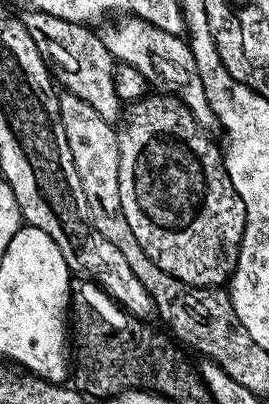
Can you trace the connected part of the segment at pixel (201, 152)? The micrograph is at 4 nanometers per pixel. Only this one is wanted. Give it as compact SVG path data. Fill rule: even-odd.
M166 92L148 93L146 97L139 98L126 107L125 117L117 130L119 155L121 156L121 168L119 169L121 212L125 212L125 220L129 220L129 228L133 228L133 236L137 236L137 244L141 244L145 256L149 256L149 260L153 260L153 264L157 264L157 268L161 268L161 272L169 272L169 276L173 276L190 286L219 288L230 279L237 264L239 245L245 232L245 204L241 200L241 196L237 196L237 188L233 188L233 184L229 180L220 147L214 146L203 135L203 130L199 126L202 126L200 119L191 115L186 104L181 99L174 98L172 94Z

